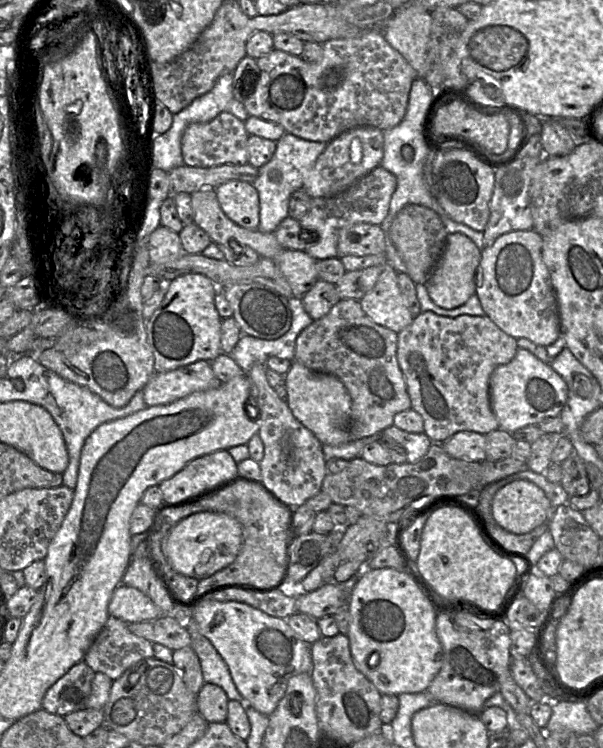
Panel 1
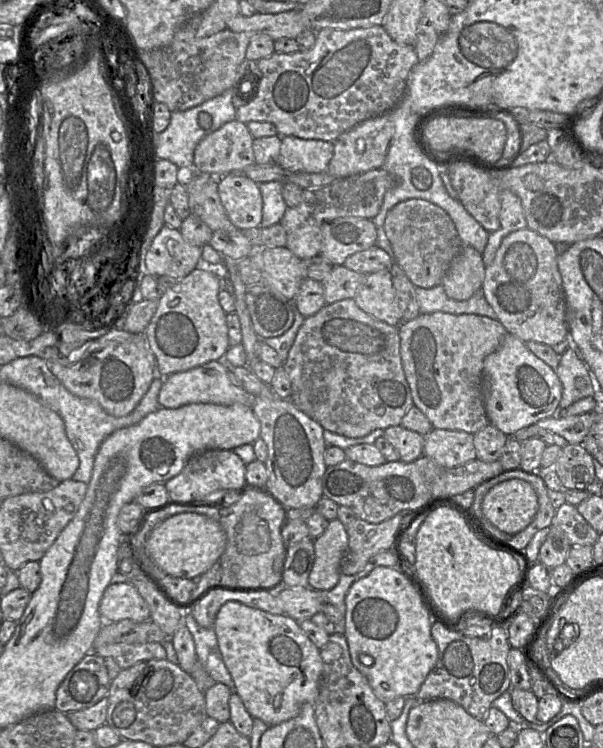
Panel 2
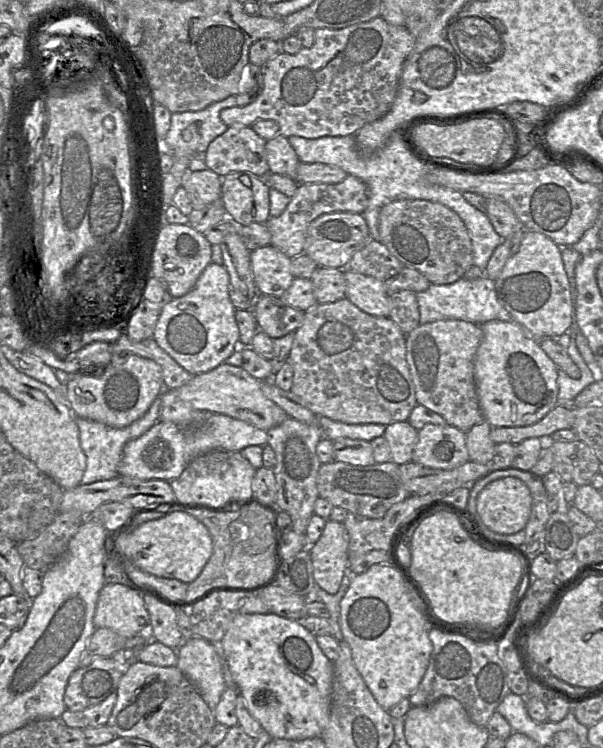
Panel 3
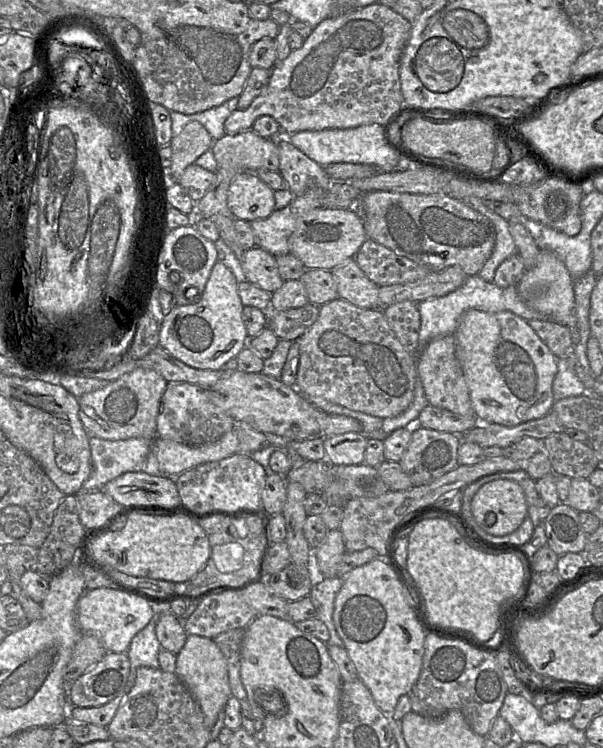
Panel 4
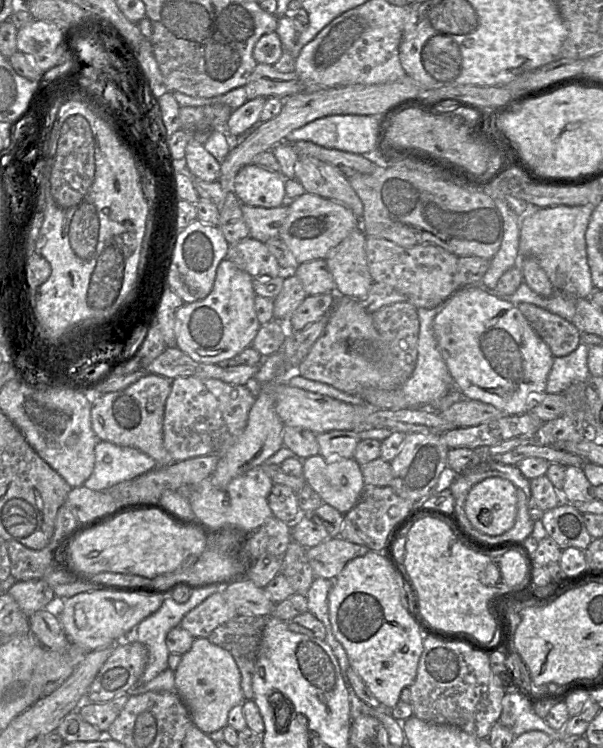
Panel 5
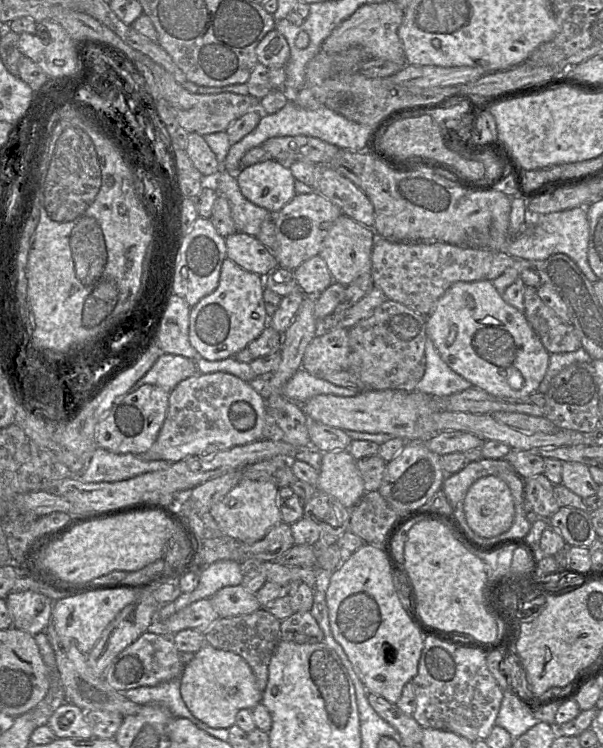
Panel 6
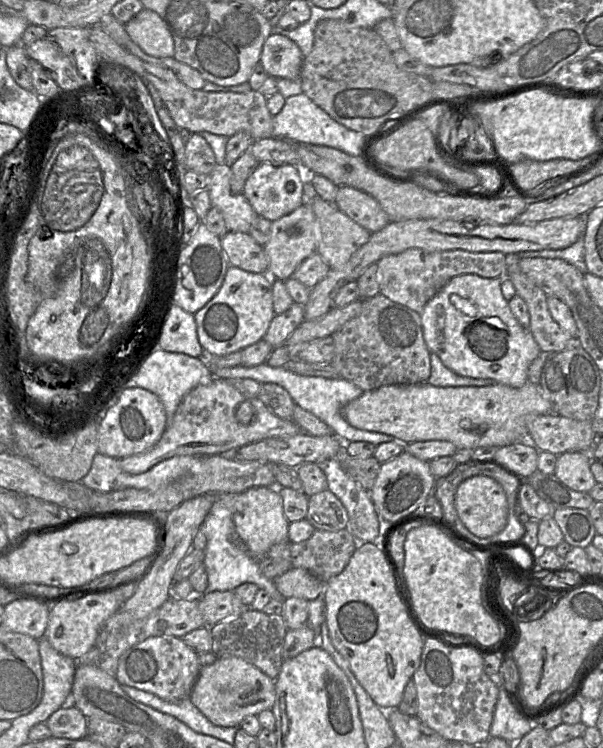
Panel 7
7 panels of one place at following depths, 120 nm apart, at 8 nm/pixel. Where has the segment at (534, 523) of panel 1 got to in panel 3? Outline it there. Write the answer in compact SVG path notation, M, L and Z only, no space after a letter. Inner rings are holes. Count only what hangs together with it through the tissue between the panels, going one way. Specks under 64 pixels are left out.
M505 477L489 483L478 495L476 509L482 523L503 535L523 530L531 514L532 497L519 479Z

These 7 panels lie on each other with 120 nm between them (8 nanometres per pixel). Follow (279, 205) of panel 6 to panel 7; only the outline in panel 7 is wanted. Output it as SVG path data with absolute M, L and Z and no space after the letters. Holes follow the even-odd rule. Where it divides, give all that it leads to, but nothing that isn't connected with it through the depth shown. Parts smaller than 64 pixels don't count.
M260 163L247 178L242 194L258 216L273 222L302 205L305 175L306 173L298 165ZM287 182L294 182L293 192L286 190Z

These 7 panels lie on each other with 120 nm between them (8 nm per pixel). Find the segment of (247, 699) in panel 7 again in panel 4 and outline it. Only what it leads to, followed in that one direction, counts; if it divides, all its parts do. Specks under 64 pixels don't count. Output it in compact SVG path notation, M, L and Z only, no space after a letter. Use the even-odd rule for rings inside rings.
M188 635L183 648L176 655L175 674L199 704L205 726L211 731L220 711L224 709L228 699L232 696L227 664L214 640L197 635Z

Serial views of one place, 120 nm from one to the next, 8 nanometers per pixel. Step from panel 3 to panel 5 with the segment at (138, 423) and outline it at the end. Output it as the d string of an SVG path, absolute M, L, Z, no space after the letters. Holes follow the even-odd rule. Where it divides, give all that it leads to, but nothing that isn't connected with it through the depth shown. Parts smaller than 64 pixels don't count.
M97 438L95 465L85 487L102 491L156 468L156 461L132 447L118 446Z

